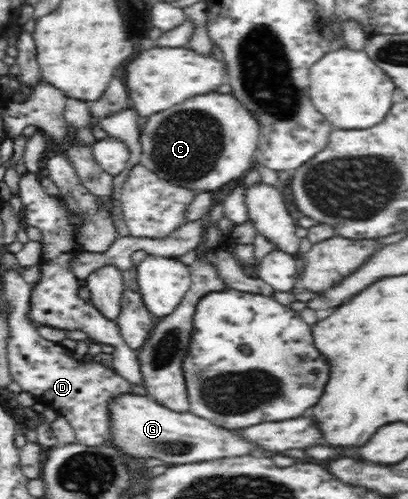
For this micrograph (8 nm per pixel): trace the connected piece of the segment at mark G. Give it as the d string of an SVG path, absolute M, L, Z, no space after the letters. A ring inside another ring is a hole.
M148 396L120 397L113 404L112 420L115 437L111 444L119 446L125 453L134 457L159 458L168 466L240 458L264 452L258 442L252 442L232 430L220 428L208 419L200 418L191 412L176 412Z

